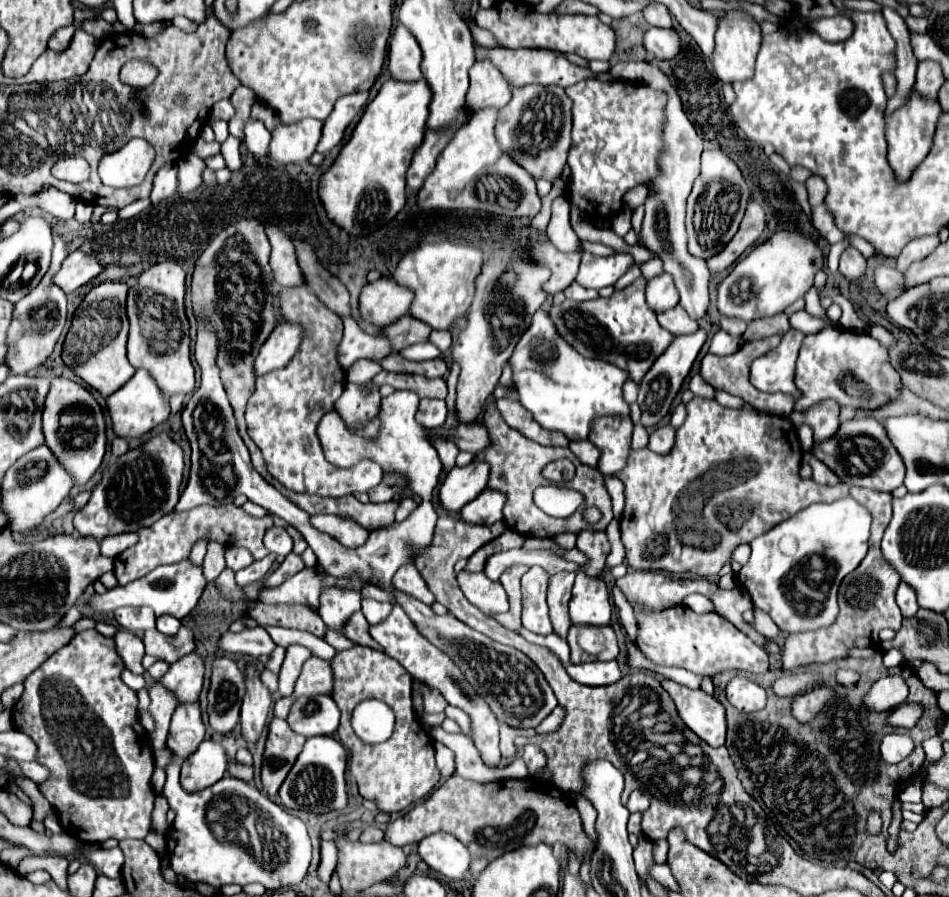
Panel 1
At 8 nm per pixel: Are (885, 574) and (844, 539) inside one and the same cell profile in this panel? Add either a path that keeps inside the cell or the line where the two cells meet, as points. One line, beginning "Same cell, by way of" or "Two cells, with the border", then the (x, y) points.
Two cells, with the border (839, 590), (843, 579), (855, 571), (867, 556), (868, 542), (871, 536), (871, 512), (850, 494)

